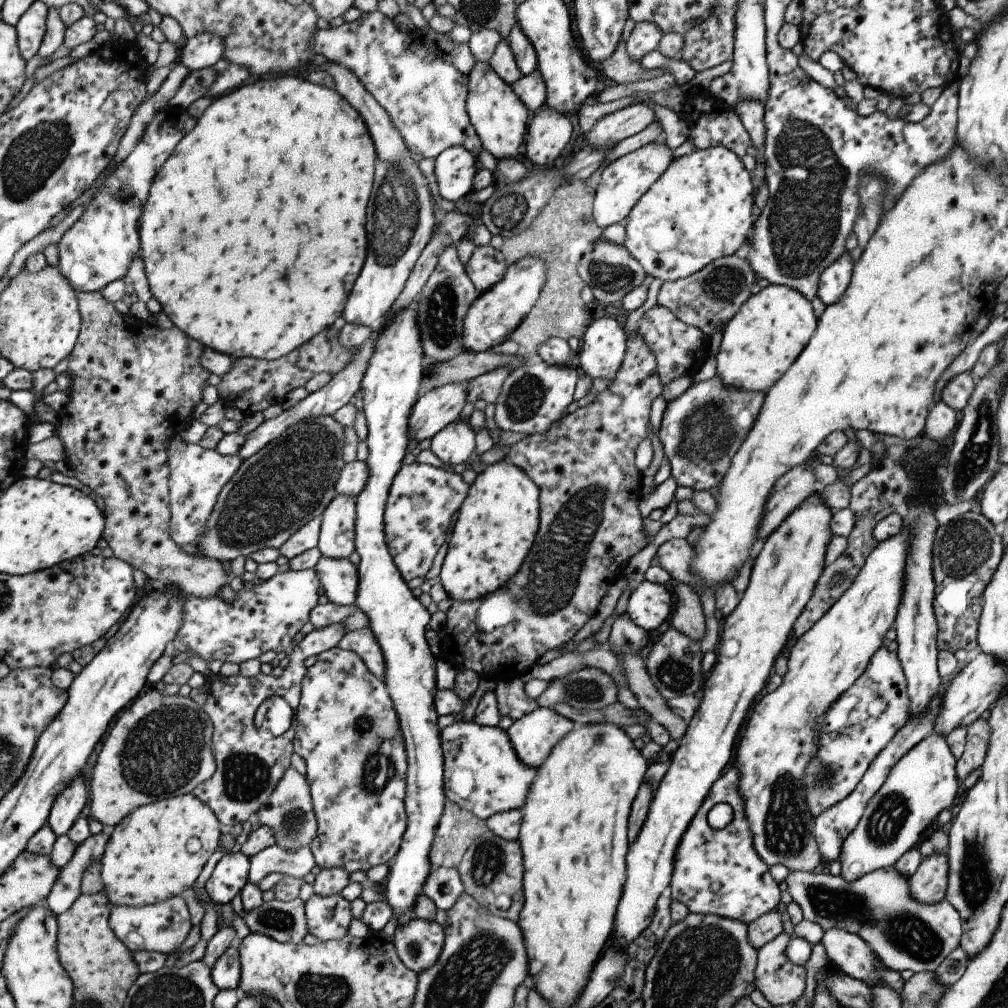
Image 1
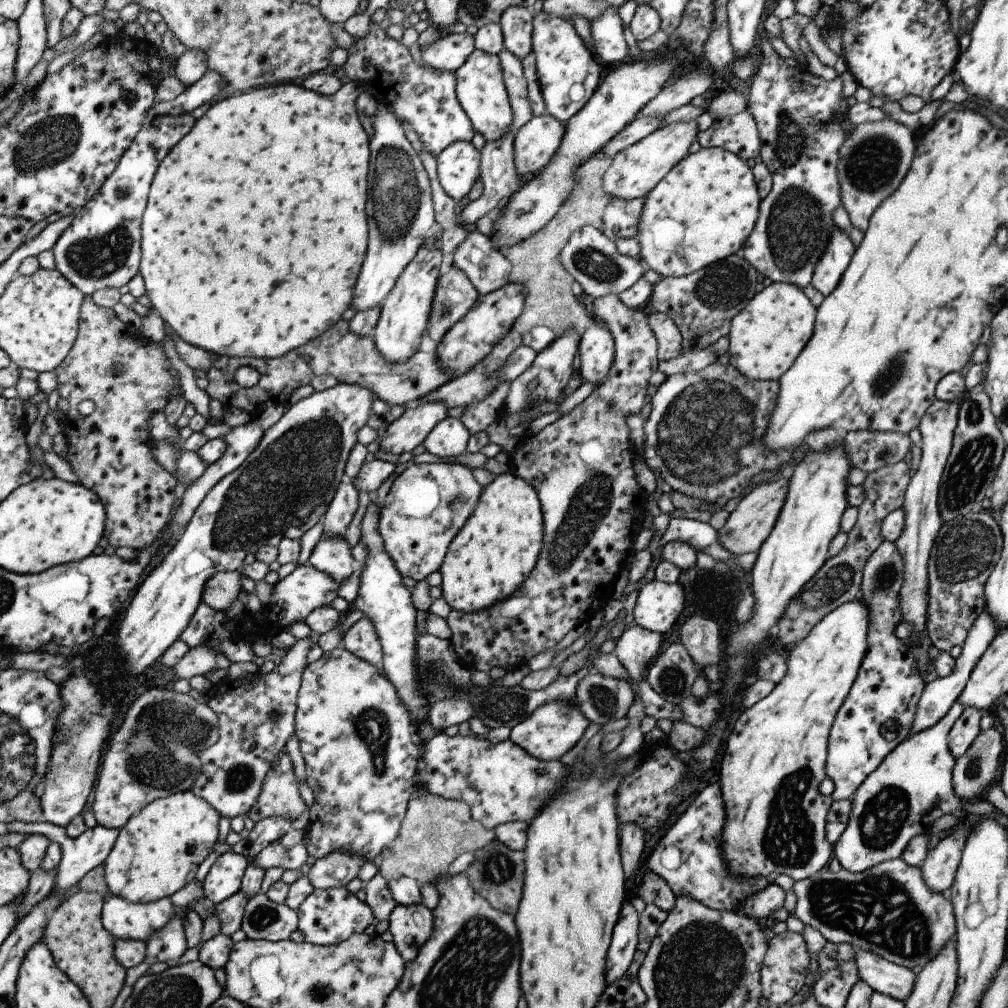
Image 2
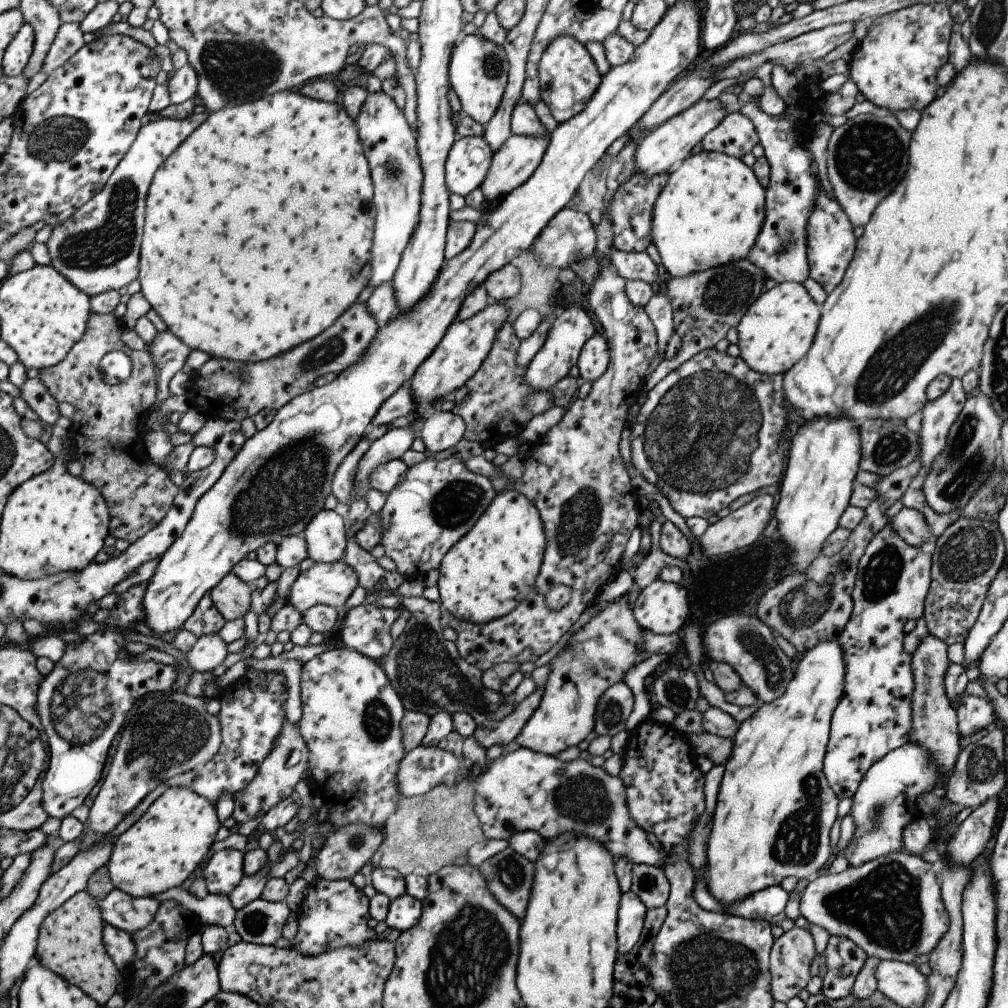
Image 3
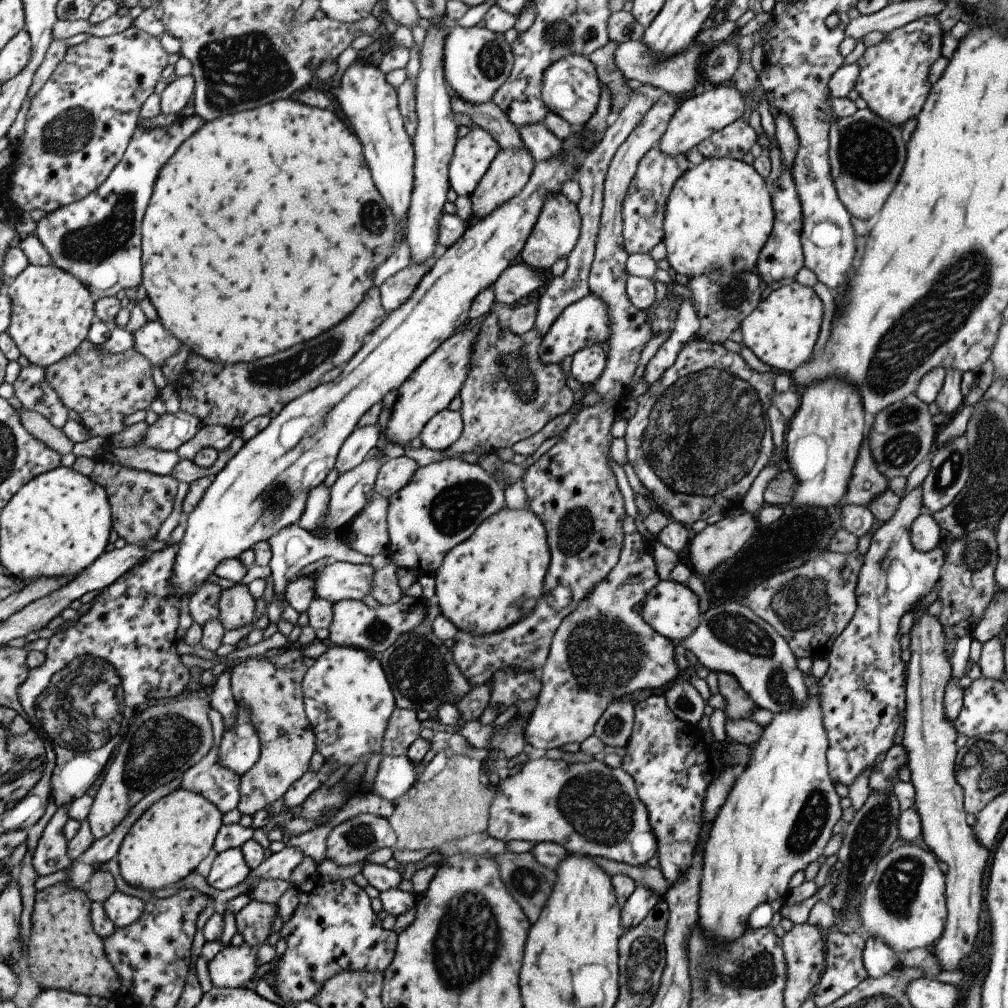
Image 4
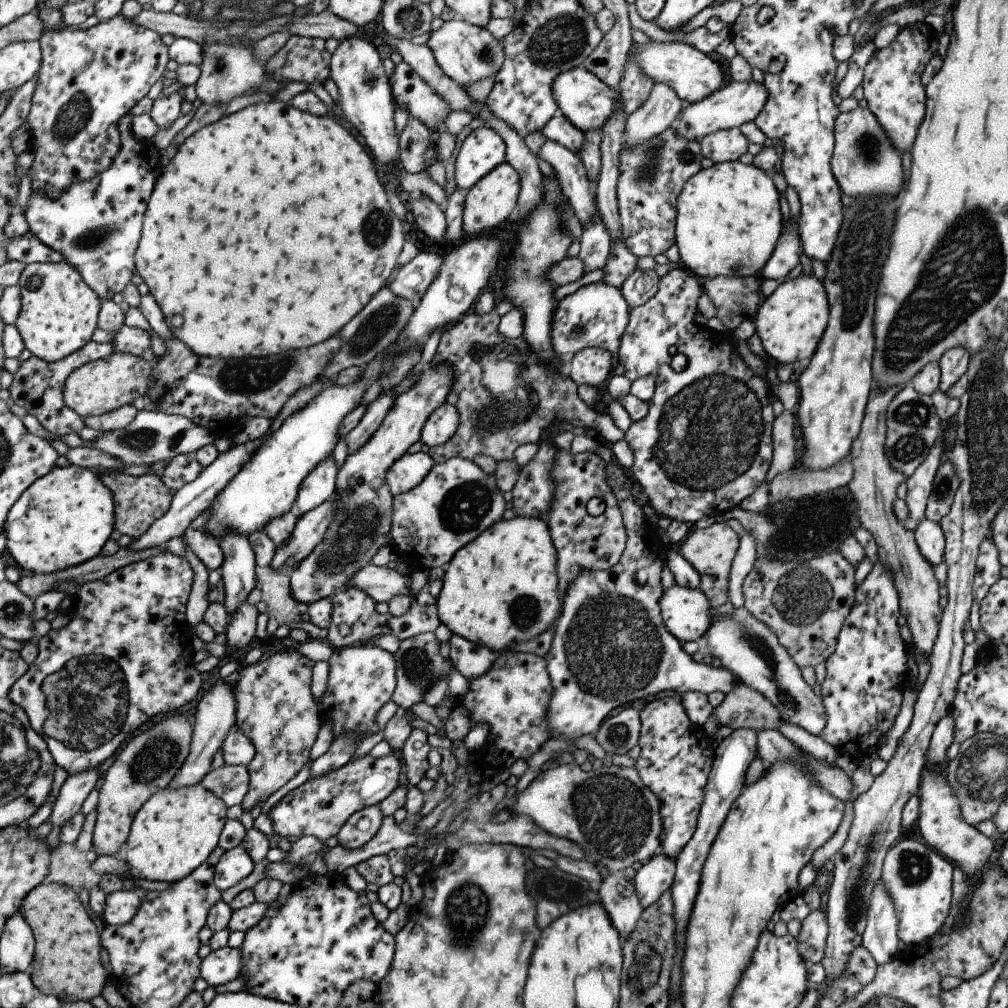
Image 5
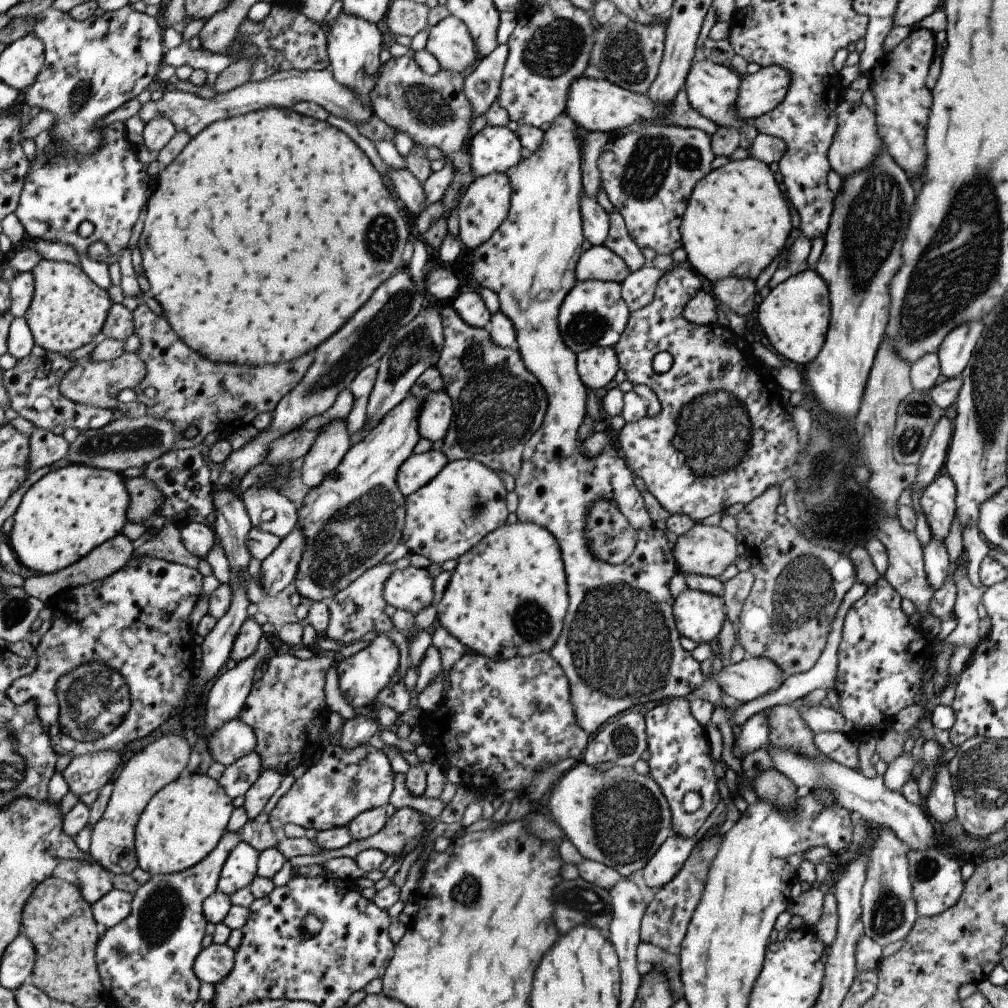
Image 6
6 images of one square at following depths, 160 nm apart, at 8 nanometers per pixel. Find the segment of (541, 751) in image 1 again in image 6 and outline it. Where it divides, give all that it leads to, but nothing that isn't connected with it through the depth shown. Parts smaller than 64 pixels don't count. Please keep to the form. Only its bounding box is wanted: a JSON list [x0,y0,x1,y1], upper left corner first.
[471,111,785,737]

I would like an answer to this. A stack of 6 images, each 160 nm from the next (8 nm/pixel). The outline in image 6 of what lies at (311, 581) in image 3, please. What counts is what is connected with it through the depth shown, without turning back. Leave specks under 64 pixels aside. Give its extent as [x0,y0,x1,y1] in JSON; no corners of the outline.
[381,565,433,615]

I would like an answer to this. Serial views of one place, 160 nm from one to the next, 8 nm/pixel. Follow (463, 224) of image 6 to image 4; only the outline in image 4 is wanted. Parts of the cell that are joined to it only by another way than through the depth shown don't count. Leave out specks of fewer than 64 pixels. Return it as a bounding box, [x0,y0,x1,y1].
[468,149,535,220]

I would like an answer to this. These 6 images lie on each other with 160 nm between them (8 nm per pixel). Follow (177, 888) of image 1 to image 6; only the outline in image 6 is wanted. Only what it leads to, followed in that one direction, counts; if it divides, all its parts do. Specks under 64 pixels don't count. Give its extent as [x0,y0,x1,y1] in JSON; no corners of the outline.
[134,772,233,876]

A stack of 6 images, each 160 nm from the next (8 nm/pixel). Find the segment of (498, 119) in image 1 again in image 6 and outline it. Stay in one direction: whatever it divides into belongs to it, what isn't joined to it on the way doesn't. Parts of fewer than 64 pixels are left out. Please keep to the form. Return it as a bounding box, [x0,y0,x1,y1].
[425,16,479,74]

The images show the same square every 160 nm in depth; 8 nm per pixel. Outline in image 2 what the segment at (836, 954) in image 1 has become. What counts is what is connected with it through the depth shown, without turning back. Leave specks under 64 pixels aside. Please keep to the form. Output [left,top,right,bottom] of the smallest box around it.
[855,949,915,1001]

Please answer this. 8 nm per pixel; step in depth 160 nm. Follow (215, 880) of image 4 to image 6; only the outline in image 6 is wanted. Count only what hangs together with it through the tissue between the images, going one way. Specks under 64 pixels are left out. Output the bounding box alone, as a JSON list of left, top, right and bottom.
[216,841,259,896]

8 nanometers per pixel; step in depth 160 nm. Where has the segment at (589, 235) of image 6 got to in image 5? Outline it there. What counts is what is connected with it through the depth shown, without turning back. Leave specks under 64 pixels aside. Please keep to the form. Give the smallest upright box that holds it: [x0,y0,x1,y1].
[537,139,596,226]

